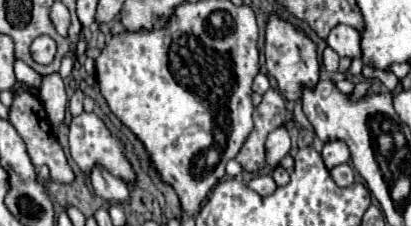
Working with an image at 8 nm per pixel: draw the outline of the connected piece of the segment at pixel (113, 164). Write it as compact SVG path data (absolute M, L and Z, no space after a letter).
M82 113L78 117L72 117L68 129L70 129L70 153L72 153L72 159L78 163L78 167L86 175L90 173L90 169L94 165L102 165L112 175L116 175L116 177L120 177L124 181L134 181L134 171L132 171L130 163L126 161L126 157L122 155L120 139L112 137L110 131L106 129L106 125L94 113Z

